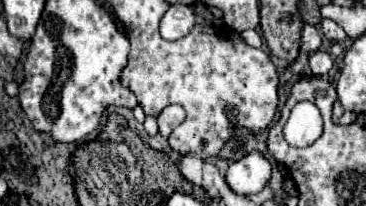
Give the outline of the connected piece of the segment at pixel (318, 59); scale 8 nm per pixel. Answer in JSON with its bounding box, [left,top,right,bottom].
[310,50,332,76]

